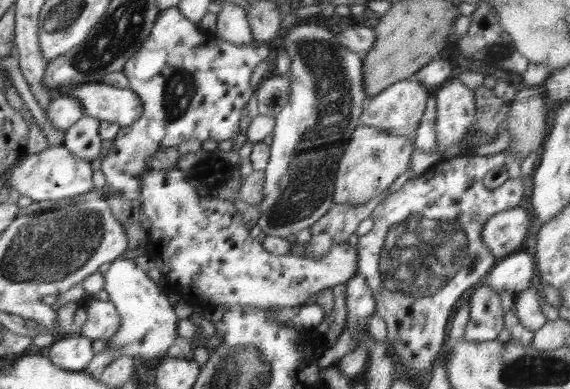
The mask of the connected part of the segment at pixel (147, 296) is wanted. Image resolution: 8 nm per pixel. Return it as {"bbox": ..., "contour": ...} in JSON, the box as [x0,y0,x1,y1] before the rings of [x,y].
{"bbox":[103,256,179,365],"contour":[[[124,256],[110,263],[110,268],[104,274],[104,281],[103,292],[110,295],[109,302],[116,307],[122,319],[118,332],[108,340],[106,347],[109,350],[121,350],[123,356],[144,358],[152,365],[167,357],[169,348],[178,337],[176,325],[179,319],[166,293],[158,288],[146,271],[138,268],[134,260],[128,260]]]}

